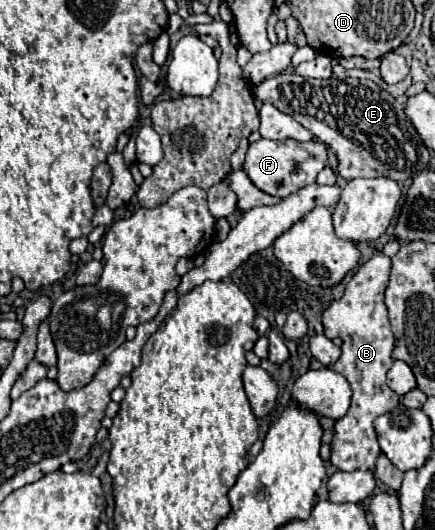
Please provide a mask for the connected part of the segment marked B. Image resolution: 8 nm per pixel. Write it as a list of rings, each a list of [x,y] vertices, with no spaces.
[[[377,254],[365,264],[359,266],[357,274],[347,284],[347,290],[341,300],[335,300],[323,312],[325,336],[343,340],[341,358],[329,368],[343,374],[353,390],[351,408],[345,418],[337,420],[335,436],[333,436],[333,452],[331,462],[343,472],[353,470],[373,470],[381,448],[377,444],[373,420],[381,414],[391,412],[399,404],[399,396],[387,386],[387,372],[393,366],[393,344],[395,336],[391,332],[391,324],[387,318],[387,308],[383,302],[383,292],[389,282],[391,258],[385,254]]]

